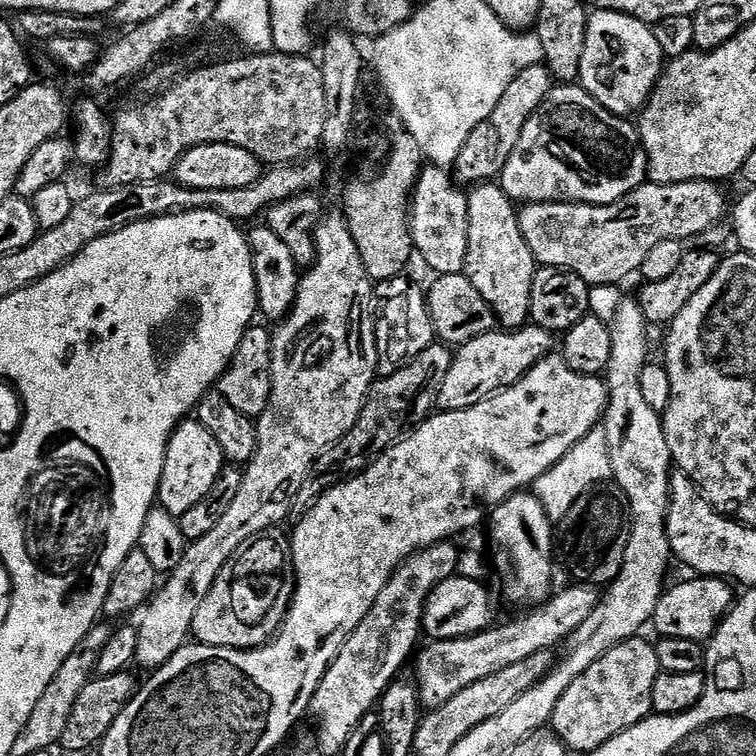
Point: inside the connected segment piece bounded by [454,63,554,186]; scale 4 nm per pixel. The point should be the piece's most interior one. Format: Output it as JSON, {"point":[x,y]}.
{"point":[485,153]}

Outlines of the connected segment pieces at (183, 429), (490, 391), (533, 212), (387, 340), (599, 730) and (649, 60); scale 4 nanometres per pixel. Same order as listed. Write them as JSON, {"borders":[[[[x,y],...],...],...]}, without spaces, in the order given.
{"borders":[[[[188,418],[176,425],[168,439],[168,449],[164,459],[164,469],[158,493],[159,507],[165,508],[170,515],[180,517],[198,506],[212,492],[217,491],[220,471],[226,468],[222,446],[214,439],[214,434],[200,424],[199,419]]],[[[525,326],[515,330],[493,330],[459,345],[450,370],[446,370],[442,390],[434,397],[435,407],[442,412],[466,410],[518,383],[543,356],[553,351],[552,340],[553,333],[545,328]]],[[[687,180],[686,182],[678,182],[677,184],[654,184],[645,182],[639,188],[635,188],[630,194],[626,194],[622,198],[618,198],[618,202],[610,202],[609,204],[567,204],[566,202],[546,202],[545,204],[525,204],[519,209],[520,229],[522,230],[522,238],[526,238],[526,246],[530,246],[530,250],[534,254],[537,265],[546,268],[565,268],[574,274],[578,274],[585,280],[589,286],[594,284],[615,284],[619,285],[620,280],[624,280],[628,275],[639,273],[642,262],[646,262],[646,254],[650,254],[650,250],[654,250],[654,246],[658,246],[658,242],[666,242],[667,240],[678,240],[688,242],[691,236],[696,238],[703,237],[705,232],[713,231],[717,227],[716,223],[724,216],[724,192],[719,183],[710,180]]],[[[398,275],[393,280],[381,280],[374,288],[374,296],[378,301],[376,349],[380,359],[378,365],[380,376],[394,374],[413,358],[422,355],[434,343],[436,336],[425,289],[404,279],[403,275]]],[[[637,638],[614,646],[582,678],[574,678],[574,686],[562,694],[562,702],[558,702],[552,715],[551,731],[573,753],[591,754],[610,738],[653,715],[654,678],[660,673],[655,643],[647,644],[644,638]]],[[[596,10],[589,15],[579,83],[615,116],[628,118],[643,109],[665,64],[662,47],[649,25],[617,12]]]]}

